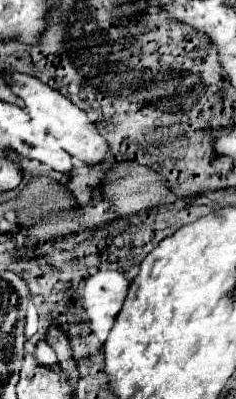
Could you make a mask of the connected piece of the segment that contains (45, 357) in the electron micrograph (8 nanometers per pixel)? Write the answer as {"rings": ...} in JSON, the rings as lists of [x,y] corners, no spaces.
{"rings":[[[39,340],[37,344],[35,344],[35,354],[37,354],[37,360],[41,362],[41,364],[47,364],[47,366],[55,366],[57,362],[57,358],[55,358],[55,352],[47,346],[47,342],[45,340]]]}

